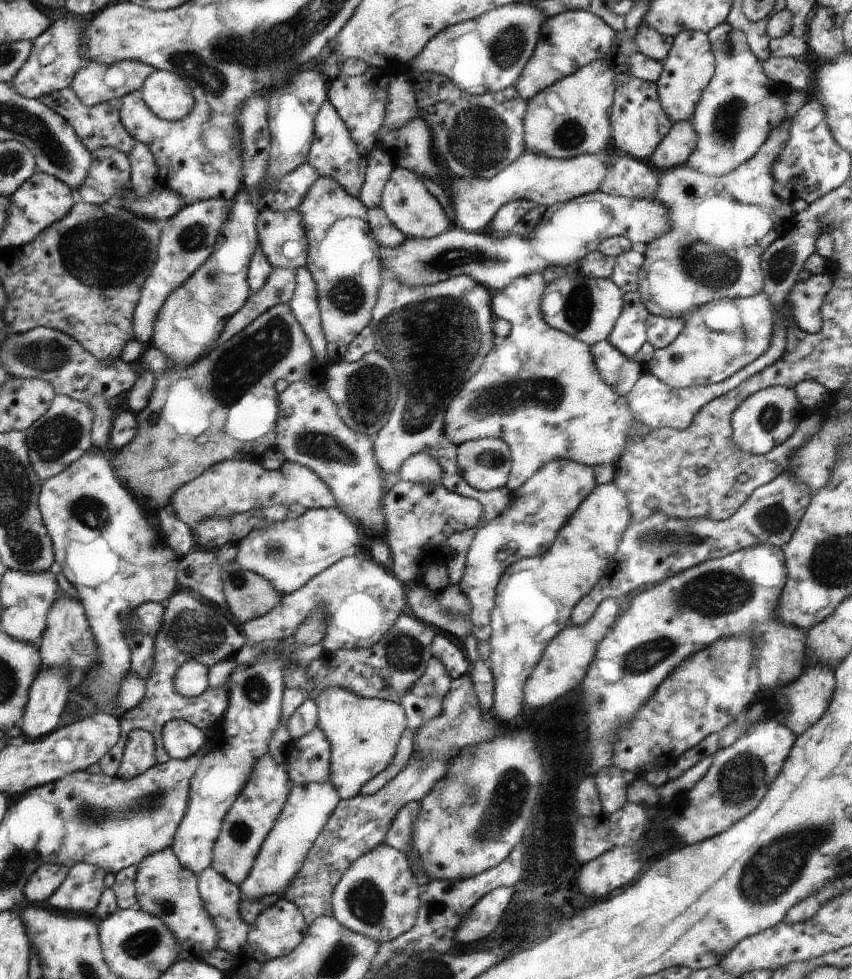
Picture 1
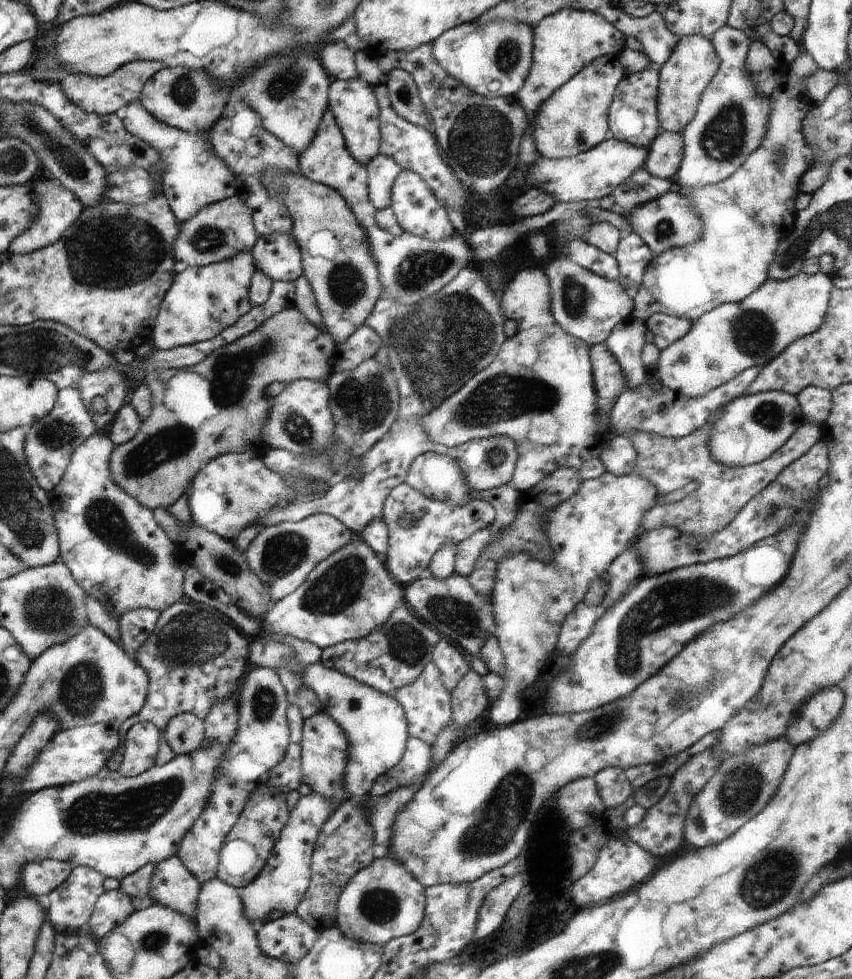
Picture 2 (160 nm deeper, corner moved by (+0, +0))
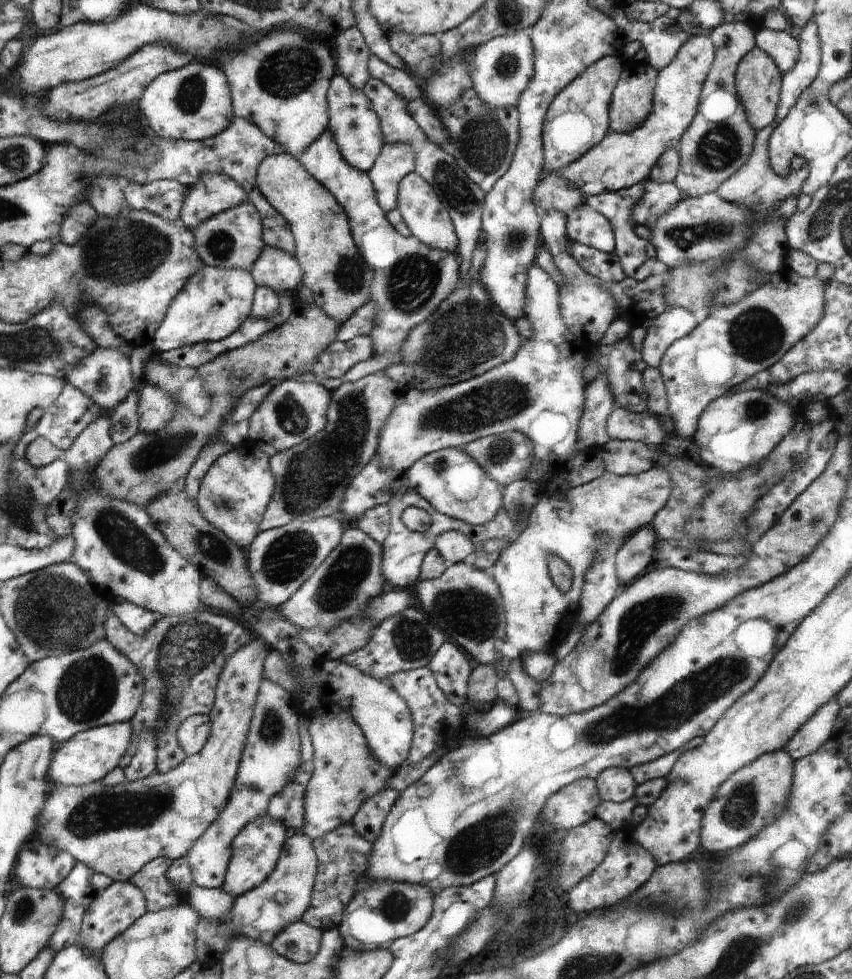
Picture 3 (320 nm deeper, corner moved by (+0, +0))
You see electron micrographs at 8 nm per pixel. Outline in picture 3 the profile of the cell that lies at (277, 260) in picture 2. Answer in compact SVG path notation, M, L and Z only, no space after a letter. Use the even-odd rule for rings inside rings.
M266 246L255 262L251 274L254 276L255 285L271 288L275 293L282 291L294 292L294 288L303 280L299 259L288 251Z

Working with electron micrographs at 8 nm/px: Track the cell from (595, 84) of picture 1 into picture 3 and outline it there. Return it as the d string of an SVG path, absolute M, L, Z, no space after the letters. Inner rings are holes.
M622 56L600 58L563 88L551 102L543 134L548 172L560 174L609 133L609 104L624 63Z

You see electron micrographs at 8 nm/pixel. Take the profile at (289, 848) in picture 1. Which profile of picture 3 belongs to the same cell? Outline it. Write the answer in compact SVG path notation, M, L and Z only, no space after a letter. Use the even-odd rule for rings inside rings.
M294 833L292 838L286 838L272 874L242 897L236 897L231 913L228 913L225 919L217 921L201 918L195 928L195 954L199 961L206 961L210 955L218 954L218 960L222 962L223 954L227 952L235 937L246 937L270 944L284 929L301 920L310 906L318 868L312 841L306 834Z

